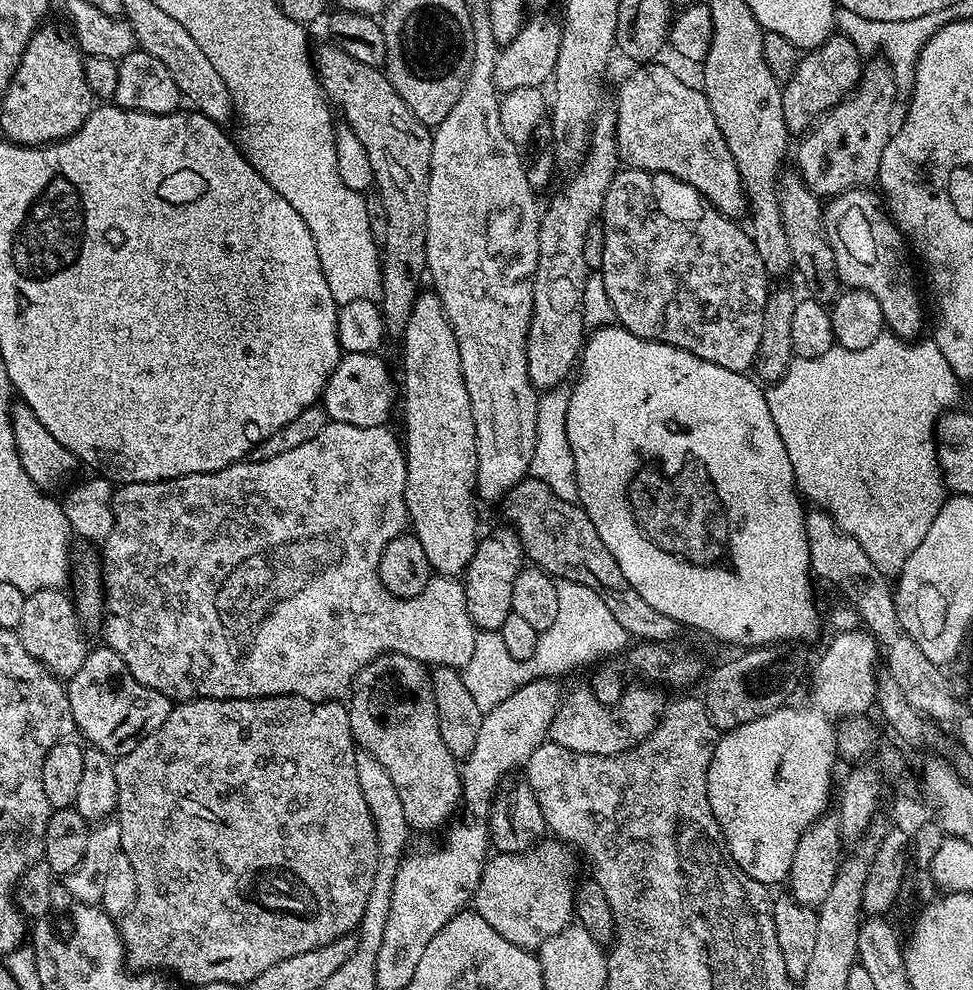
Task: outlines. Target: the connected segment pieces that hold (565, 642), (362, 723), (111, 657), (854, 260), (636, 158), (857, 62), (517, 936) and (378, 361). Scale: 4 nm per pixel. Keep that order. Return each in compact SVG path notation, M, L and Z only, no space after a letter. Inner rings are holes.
M556 580L558 590L558 618L554 618L554 626L540 633L538 650L530 654L528 660L510 658L506 645L502 642L499 631L477 631L474 638L474 654L470 654L470 662L462 669L466 682L466 690L474 698L478 710L484 713L494 710L498 702L506 702L514 690L526 686L531 680L545 678L564 678L567 672L596 660L599 656L608 656L611 652L620 652L630 644L626 630L615 620L614 614L606 607L606 602L590 590L590 586L582 586L578 582ZM628 644L628 645L627 645Z
M385 652L356 675L346 707L353 740L386 766L386 774L390 774L398 798L402 798L409 829L443 829L456 807L461 807L464 785L460 782L458 761L446 750L438 730L429 669L406 654Z
M107 646L99 647L89 651L86 662L82 662L82 670L67 681L70 714L74 714L75 731L81 732L91 747L119 758L130 754L130 750L134 750L144 736L154 734L154 730L166 722L174 704L158 690L142 686L115 650Z
M864 186L851 188L840 196L831 197L824 208L824 233L828 236L830 246L834 250L836 275L841 285L849 289L864 288L870 294L874 294L874 298L878 298L878 306L882 306L882 318L887 331L894 336L901 336L903 340L915 341L921 335L924 308L920 305L919 290L912 285L912 264L908 261L910 248L903 232L897 228L895 220L881 205L881 209L876 205L877 193L868 191L872 190Z
M648 62L620 84L614 111L620 155L631 167L665 172L698 190L729 218L745 215L748 197L738 166L718 130L710 102L699 87L691 88L661 62Z
M833 34L817 48L805 51L794 74L782 88L782 114L789 133L807 133L824 113L840 103L859 84L864 65L858 46L843 34Z
M545 838L529 852L493 855L485 863L484 873L476 887L475 912L486 918L486 922L506 938L506 942L514 942L514 946L519 948L539 949L546 938L573 923L575 855L577 853L559 838Z
M344 352L336 363L335 370L324 387L322 406L328 411L329 421L346 422L350 426L378 426L387 425L388 415L392 412L392 403L398 400L398 384L392 381L392 372L386 361L376 352Z

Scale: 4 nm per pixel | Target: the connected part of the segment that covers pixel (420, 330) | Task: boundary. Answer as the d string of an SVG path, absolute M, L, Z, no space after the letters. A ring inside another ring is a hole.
M424 290L413 304L409 324L404 328L404 384L402 380L402 404L404 400L404 424L408 433L402 436L406 449L406 506L411 535L422 542L426 558L433 573L459 577L468 568L470 558L478 543L476 532L476 431L472 417L470 394L466 394L466 382L462 378L462 358L458 358L458 342L454 330L444 317L442 302L435 291Z

